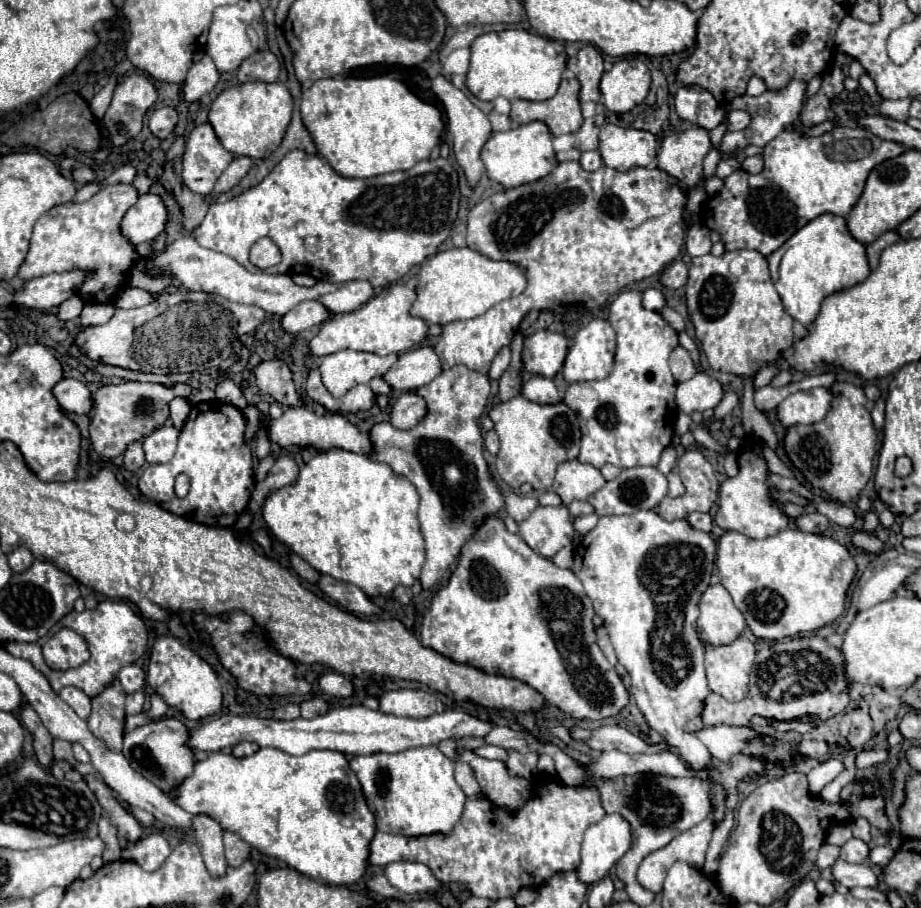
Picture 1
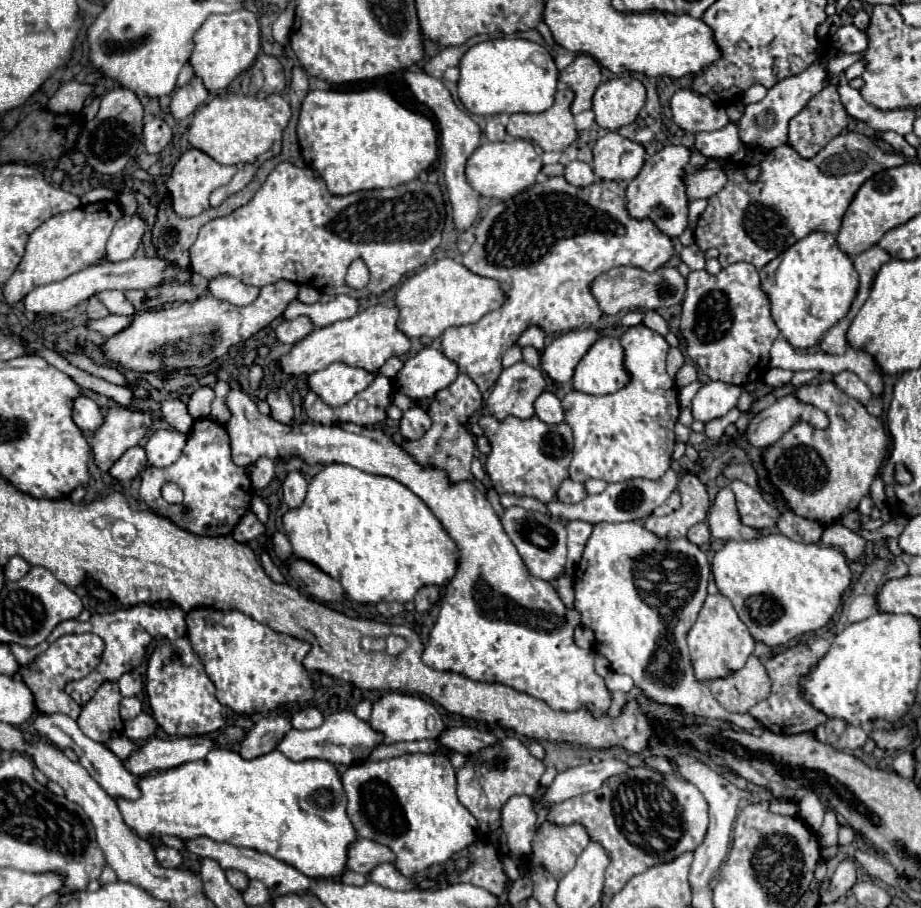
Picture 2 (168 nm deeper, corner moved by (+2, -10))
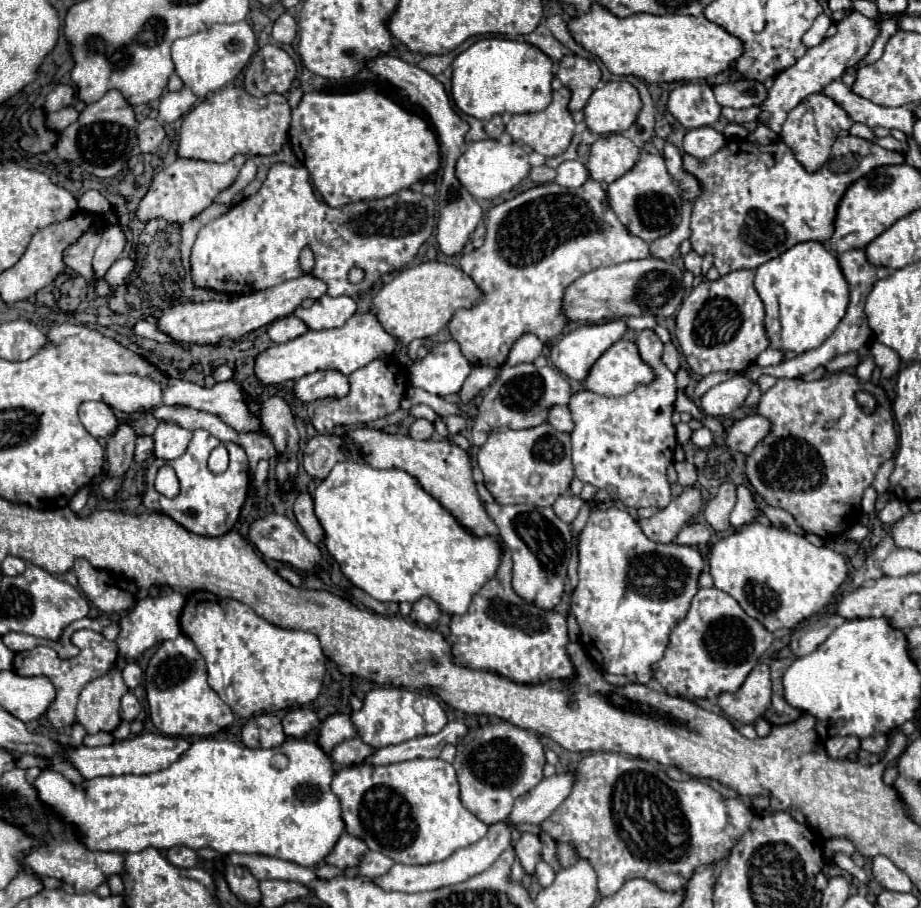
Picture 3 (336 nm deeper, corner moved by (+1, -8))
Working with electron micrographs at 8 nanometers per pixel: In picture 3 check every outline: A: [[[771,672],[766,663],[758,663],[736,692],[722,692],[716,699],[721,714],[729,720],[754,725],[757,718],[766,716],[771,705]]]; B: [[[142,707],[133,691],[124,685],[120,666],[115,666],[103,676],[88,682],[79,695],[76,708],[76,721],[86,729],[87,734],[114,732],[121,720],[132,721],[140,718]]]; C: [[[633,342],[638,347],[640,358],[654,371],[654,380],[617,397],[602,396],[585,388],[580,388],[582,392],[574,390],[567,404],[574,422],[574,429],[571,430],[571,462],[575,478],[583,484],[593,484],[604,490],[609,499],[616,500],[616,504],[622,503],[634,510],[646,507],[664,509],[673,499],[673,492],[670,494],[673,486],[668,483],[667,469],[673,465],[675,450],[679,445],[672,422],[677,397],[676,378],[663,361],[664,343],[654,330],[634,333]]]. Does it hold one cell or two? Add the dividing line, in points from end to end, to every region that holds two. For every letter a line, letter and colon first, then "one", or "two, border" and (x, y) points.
A: one
B: two, border (129, 691), (120, 699), (121, 719)
C: one

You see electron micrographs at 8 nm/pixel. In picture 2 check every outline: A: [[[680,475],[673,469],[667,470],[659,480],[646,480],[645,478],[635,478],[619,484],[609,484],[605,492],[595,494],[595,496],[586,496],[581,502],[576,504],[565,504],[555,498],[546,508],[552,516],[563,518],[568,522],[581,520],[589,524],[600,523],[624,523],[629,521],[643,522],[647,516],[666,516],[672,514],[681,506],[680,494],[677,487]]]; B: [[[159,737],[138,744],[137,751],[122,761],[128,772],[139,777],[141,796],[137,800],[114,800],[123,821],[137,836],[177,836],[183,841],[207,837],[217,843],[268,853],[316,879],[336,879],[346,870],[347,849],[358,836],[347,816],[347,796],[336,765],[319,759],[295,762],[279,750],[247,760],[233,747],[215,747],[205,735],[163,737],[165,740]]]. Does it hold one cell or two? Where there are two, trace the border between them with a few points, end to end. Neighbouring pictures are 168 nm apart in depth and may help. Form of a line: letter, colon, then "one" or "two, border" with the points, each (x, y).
A: two, border (675, 489), (666, 500), (652, 510), (653, 512)
B: two, border (214, 747), (201, 759), (185, 761), (173, 767), (149, 772), (139, 777)

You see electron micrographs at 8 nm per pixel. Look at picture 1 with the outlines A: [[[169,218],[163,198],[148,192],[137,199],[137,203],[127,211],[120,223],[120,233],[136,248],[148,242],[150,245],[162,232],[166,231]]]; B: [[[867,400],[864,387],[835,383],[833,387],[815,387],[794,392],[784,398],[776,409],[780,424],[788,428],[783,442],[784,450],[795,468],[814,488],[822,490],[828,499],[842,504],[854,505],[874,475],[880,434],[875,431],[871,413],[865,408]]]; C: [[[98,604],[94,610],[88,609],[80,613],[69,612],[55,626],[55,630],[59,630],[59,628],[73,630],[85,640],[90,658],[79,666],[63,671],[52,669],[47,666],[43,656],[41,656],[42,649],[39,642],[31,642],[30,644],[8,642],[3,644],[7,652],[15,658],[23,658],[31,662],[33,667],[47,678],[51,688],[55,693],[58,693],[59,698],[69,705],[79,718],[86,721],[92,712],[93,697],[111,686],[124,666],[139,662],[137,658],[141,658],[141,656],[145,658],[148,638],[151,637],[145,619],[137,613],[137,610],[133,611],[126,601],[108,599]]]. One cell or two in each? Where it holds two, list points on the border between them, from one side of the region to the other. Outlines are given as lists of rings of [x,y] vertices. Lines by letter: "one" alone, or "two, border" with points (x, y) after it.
A: one
B: two, border (833, 387), (834, 397), (831, 406), (820, 420), (809, 424), (797, 423), (787, 427)
C: two, border (57, 692), (65, 685), (74, 685), (92, 698)

